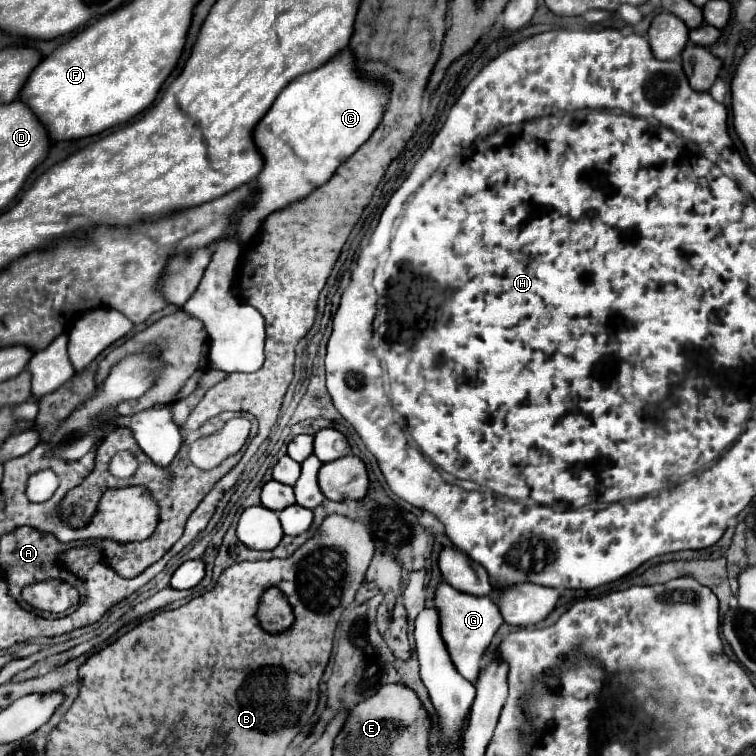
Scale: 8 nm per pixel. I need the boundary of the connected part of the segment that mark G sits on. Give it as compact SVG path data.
M440 582L434 592L434 608L440 610L440 634L446 642L450 658L456 670L470 682L476 680L480 672L480 660L488 644L492 642L496 630L504 624L500 610L496 608L494 600L488 596L470 596L464 592L454 590L446 582Z

